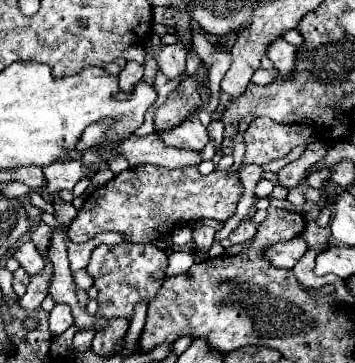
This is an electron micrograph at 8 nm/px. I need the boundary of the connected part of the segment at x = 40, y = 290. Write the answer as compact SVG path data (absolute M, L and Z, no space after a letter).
M48 261L48 271L40 271L30 277L30 283L26 287L26 295L20 299L20 305L24 309L36 309L48 295L48 281L52 279L52 263Z

